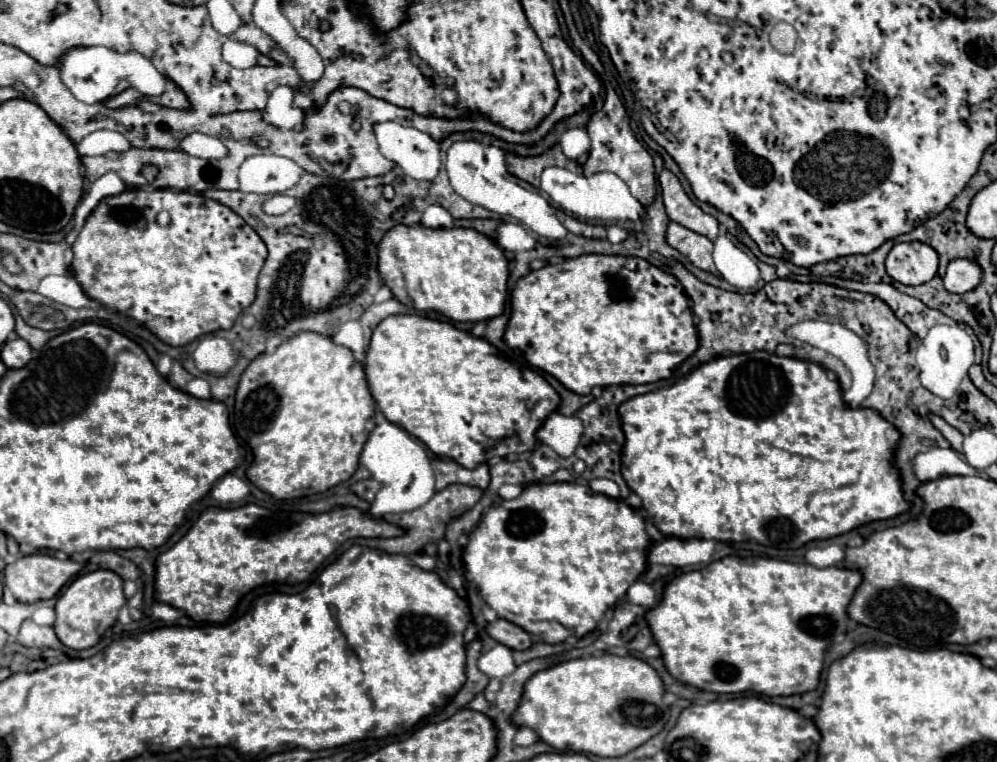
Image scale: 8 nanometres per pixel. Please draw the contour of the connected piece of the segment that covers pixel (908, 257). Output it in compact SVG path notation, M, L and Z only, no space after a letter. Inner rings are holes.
M907 242L907 244L897 244L889 252L885 260L887 274L901 284L917 286L925 284L935 276L939 264L939 256L931 246L923 242Z

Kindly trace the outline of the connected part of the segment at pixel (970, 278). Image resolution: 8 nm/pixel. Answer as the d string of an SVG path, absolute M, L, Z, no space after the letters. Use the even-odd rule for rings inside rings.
M961 258L947 266L947 272L943 276L943 286L947 292L953 294L965 294L973 290L981 282L981 270L975 262Z

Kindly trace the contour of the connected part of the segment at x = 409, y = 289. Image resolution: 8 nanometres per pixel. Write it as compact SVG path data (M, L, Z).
M397 224L377 244L377 270L389 286L395 300L405 306L413 306L421 312L437 312L453 322L481 322L495 318L503 312L507 300L507 258L503 250L495 246L487 236L471 228L425 228Z

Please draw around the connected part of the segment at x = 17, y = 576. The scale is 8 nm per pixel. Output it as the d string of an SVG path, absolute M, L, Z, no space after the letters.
M31 554L31 556L21 556L13 564L5 566L5 586L9 592L15 596L17 602L31 604L47 598L55 598L59 590L77 576L77 572L83 568L83 562L73 562L73 560L57 560L53 556L43 556L43 554Z

